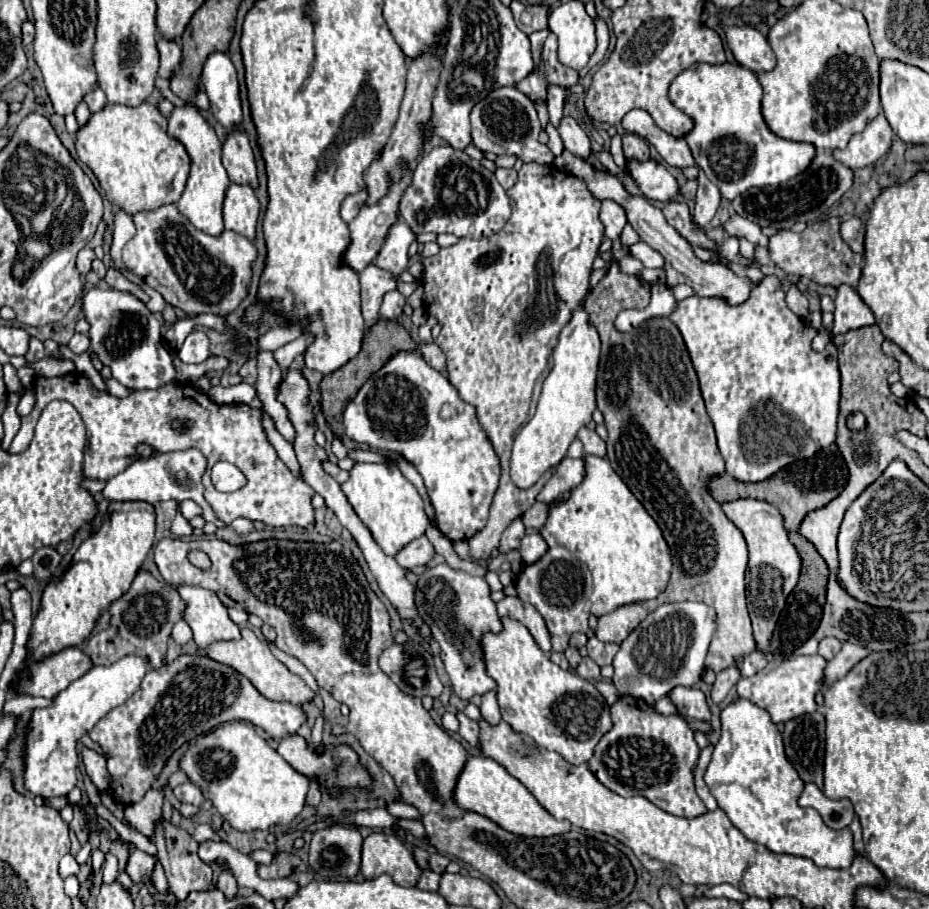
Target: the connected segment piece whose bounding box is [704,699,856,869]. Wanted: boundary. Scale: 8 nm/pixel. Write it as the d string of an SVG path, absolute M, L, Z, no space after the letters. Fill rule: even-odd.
M736 699L722 711L720 719L722 735L714 747L704 781L728 819L750 841L768 847L772 853L806 857L818 867L850 867L856 857L850 827L834 831L822 821L818 811L798 805L804 781L786 759L782 735L768 711L756 707L748 699Z

